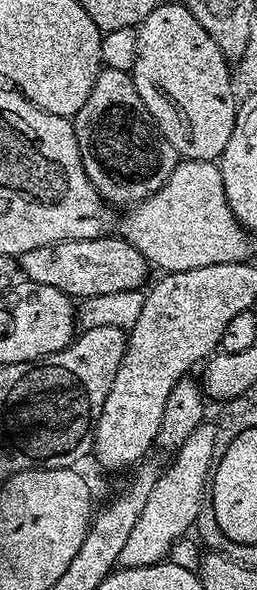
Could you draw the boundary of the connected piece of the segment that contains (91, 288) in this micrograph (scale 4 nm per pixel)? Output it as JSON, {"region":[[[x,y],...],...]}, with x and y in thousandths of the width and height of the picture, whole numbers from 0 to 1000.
{"region":[[[393,398],[366,407],[230,408],[78,432],[89,468],[152,483],[218,486],[288,507],[541,492],[584,451],[514,414],[471,402]]]}

